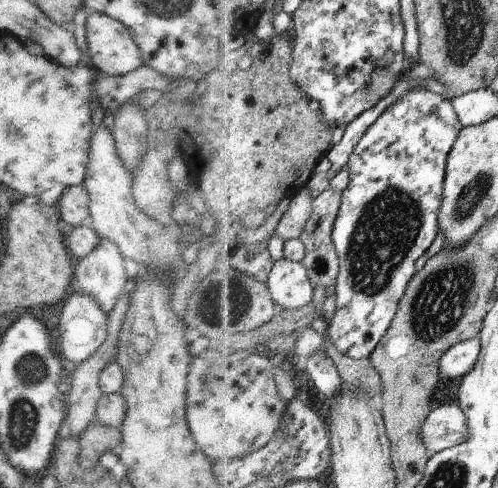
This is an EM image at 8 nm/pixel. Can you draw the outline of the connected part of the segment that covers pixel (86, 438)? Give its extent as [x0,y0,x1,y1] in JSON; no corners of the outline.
[80,422,121,470]

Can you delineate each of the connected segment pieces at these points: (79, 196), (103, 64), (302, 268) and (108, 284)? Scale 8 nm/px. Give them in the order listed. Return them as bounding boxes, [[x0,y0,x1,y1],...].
[[56,185,89,228],[85,12,143,77],[269,259,315,310],[73,238,128,312]]

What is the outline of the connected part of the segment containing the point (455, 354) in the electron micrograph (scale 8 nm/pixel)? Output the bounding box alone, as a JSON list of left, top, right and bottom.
[442,336,482,383]

